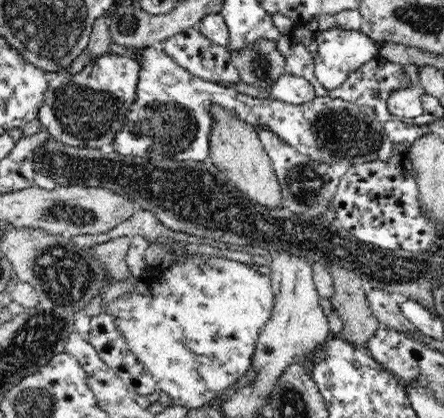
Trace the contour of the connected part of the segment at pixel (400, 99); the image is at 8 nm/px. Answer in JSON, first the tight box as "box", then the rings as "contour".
{"box":[386,64,425,118],"contour":[[[415,64],[402,65],[409,83],[407,87],[404,85],[392,91],[386,99],[387,109],[399,118],[414,118],[423,112],[421,97],[425,91],[420,83],[418,67]]]}

